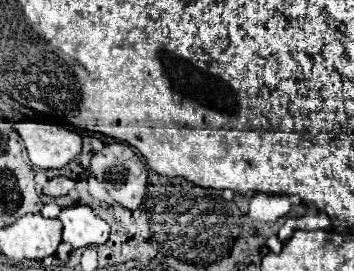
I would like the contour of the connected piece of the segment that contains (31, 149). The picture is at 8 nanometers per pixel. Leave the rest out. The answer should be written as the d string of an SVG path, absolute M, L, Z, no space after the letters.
M19 121L17 133L25 141L29 159L41 169L59 169L71 163L83 147L83 139L77 131L45 121Z

